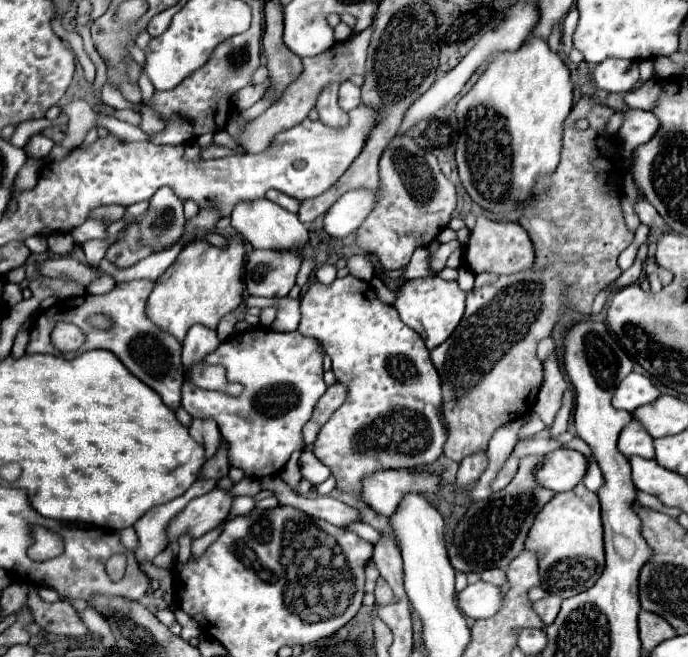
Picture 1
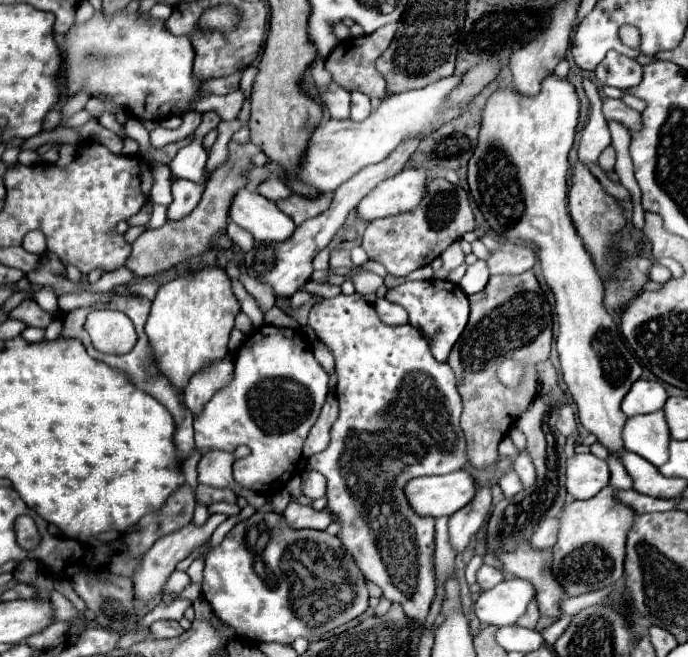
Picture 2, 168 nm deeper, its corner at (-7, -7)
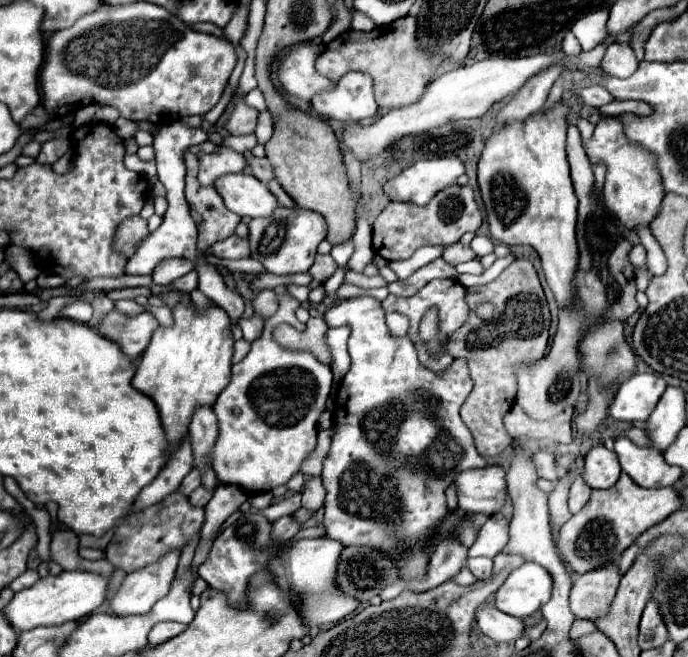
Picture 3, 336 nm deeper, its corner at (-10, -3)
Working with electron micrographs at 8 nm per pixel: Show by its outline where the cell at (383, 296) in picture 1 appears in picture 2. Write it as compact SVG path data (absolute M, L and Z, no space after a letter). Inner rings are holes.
M378 297L374 307L376 307L380 319L384 323L388 323L388 325L404 325L404 323L408 323L408 315L406 315L404 307L388 301L386 297Z

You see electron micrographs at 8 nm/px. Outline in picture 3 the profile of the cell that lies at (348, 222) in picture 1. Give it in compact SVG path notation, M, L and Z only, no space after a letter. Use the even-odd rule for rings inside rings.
M437 157L429 161L417 161L401 171L383 189L391 201L409 201L415 205L427 205L439 191L453 185L459 175L465 173L465 165L457 157Z

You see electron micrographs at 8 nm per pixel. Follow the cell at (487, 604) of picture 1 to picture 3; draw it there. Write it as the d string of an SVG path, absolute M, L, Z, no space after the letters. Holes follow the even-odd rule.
M523 563L517 567L497 591L495 605L499 611L525 619L539 611L551 599L551 573L537 563Z

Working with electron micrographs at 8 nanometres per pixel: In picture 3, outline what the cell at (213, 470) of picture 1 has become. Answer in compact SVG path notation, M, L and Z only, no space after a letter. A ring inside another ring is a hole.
M199 487L189 495L189 503L195 507L205 507L209 503L209 499L211 499L211 493L205 487Z

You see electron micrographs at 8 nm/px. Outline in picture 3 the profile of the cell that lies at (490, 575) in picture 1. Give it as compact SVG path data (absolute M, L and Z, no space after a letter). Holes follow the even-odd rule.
M473 557L467 559L467 569L477 577L477 579L487 579L493 569L493 559L489 557Z

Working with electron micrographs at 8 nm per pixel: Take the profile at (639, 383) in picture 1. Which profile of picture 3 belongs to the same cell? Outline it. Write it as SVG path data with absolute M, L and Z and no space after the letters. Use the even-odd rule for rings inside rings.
M637 373L619 387L619 395L611 405L611 417L617 421L647 421L667 383L657 373Z

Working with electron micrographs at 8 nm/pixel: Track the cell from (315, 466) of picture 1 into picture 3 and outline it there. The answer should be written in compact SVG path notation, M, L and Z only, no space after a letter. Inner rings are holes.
M321 477L309 479L303 489L303 507L309 511L317 511L319 507L323 507L323 501L325 501L325 487Z

